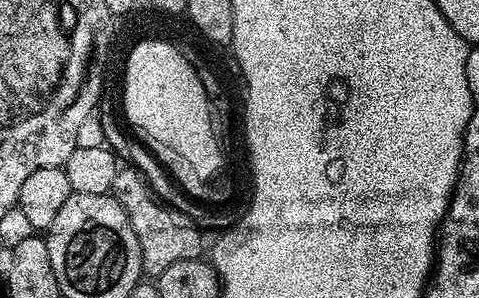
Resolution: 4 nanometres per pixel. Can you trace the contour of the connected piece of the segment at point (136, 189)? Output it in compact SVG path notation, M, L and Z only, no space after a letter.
M118 167L111 195L121 203L131 222L131 230L135 230L135 238L141 251L141 267L146 277L155 278L174 262L196 260L202 255L198 221L158 199L150 188L149 181L136 168Z

